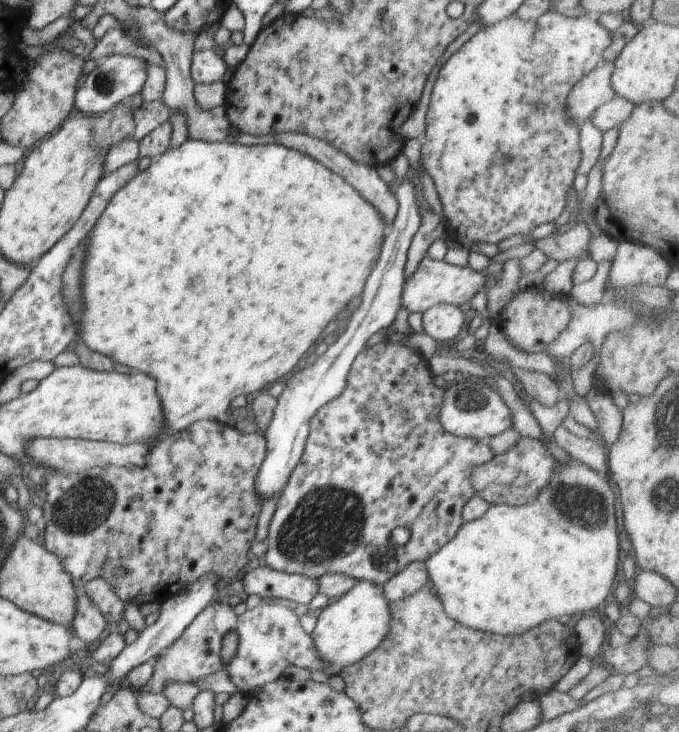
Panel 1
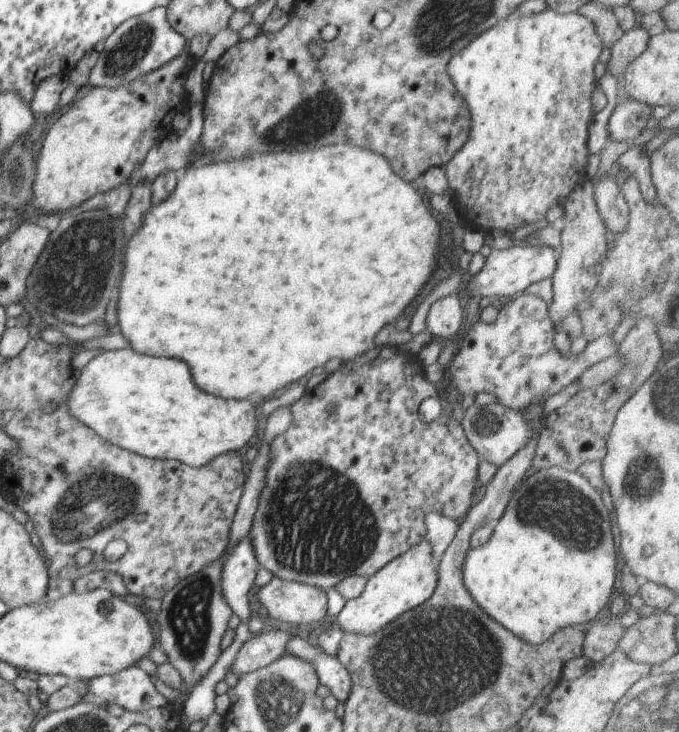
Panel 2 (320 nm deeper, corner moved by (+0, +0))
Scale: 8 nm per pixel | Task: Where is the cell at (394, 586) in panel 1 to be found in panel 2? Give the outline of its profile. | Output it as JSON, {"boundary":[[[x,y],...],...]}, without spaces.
{"boundary":[[[428,513],[425,516],[426,539],[431,542],[436,562],[443,557],[444,551],[454,540],[460,521],[440,513]]]}

